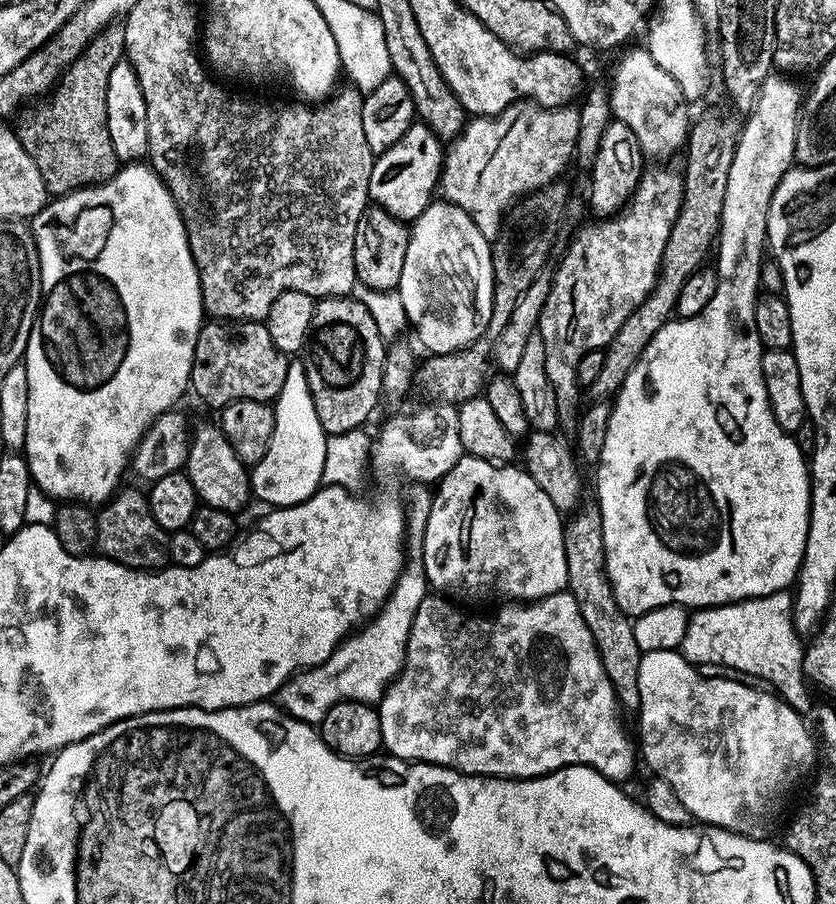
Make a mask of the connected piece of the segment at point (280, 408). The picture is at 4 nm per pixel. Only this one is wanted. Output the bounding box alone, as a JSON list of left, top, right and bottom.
[250,358,328,508]

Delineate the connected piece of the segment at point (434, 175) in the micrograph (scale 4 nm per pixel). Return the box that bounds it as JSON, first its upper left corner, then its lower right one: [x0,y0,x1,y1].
[368,122,444,220]

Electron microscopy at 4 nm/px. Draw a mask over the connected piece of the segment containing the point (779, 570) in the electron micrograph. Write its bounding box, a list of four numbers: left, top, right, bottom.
[595,74,812,618]

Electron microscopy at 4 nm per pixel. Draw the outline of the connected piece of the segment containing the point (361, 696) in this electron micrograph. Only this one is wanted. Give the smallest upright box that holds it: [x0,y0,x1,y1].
[274,483,433,726]

